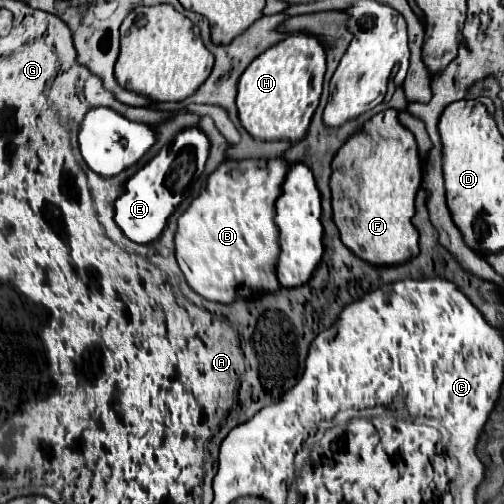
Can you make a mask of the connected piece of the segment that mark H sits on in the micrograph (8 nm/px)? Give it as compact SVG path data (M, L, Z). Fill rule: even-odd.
M292 33L258 55L238 81L236 105L246 131L262 141L302 139L320 101L324 71L324 47L314 35L308 33Z

